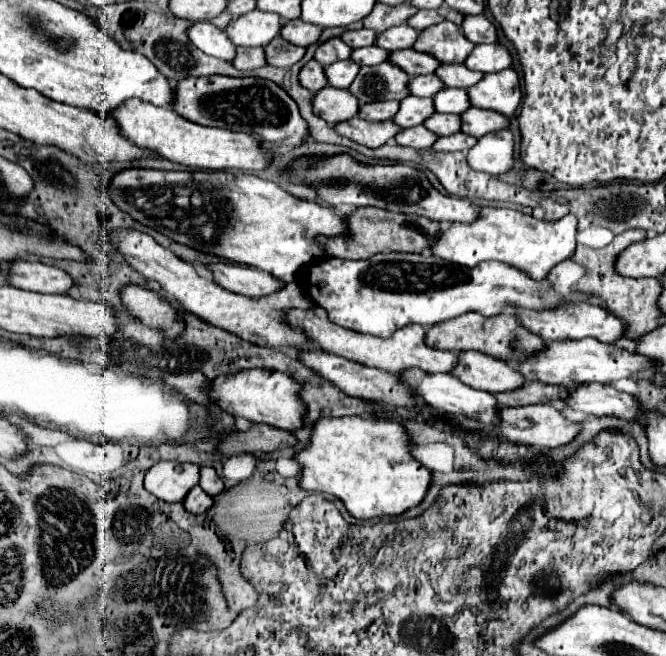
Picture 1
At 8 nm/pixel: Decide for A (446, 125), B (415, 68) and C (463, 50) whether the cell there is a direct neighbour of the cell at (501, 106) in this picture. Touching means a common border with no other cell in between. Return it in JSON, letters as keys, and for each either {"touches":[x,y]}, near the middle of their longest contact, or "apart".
{"A":"apart","B":"apart","C":"apart"}

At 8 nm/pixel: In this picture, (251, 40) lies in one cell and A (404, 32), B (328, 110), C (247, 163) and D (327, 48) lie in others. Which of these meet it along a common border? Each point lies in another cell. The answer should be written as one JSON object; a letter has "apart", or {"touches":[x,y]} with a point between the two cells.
{"A":"apart","B":"apart","C":"apart","D":"apart"}

